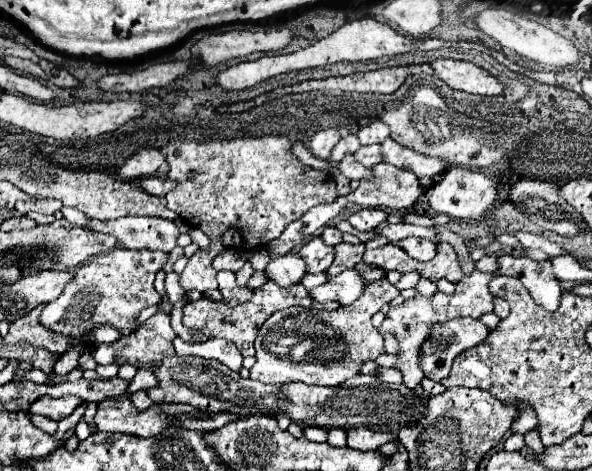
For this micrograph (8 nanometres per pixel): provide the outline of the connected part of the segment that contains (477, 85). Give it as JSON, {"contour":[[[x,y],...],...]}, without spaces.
{"contour":[[[437,60],[433,64],[421,64],[421,72],[433,74],[447,82],[455,90],[471,92],[471,94],[485,94],[485,96],[497,96],[505,92],[505,84],[483,70],[481,66],[465,60]]]}

